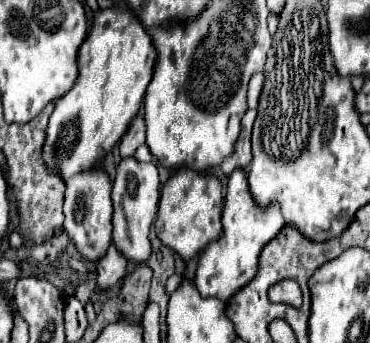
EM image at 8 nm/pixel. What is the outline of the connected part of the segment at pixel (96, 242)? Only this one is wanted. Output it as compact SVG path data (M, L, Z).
M104 170L82 172L82 176L72 176L66 180L66 198L64 198L64 230L74 240L78 254L88 262L98 262L108 246L112 244L112 184Z

